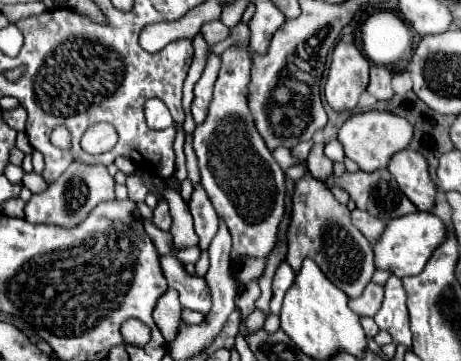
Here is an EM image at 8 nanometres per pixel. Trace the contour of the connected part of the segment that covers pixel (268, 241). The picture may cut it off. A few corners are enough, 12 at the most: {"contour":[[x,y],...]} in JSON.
{"contour":[[223,53],[193,135],[233,263],[267,257],[285,173],[245,105],[251,59]]}

